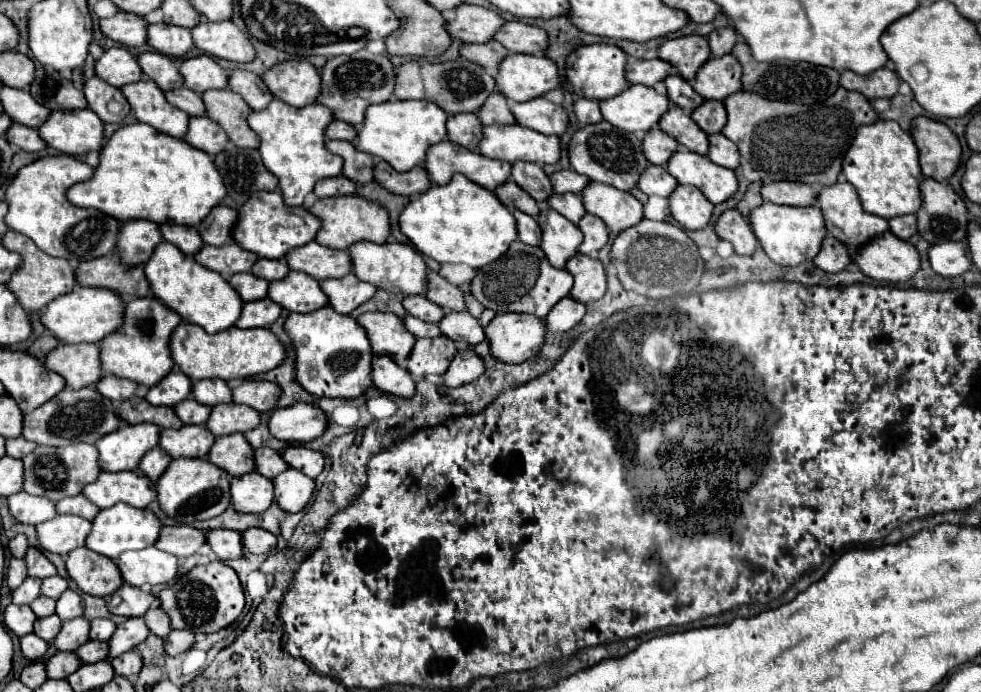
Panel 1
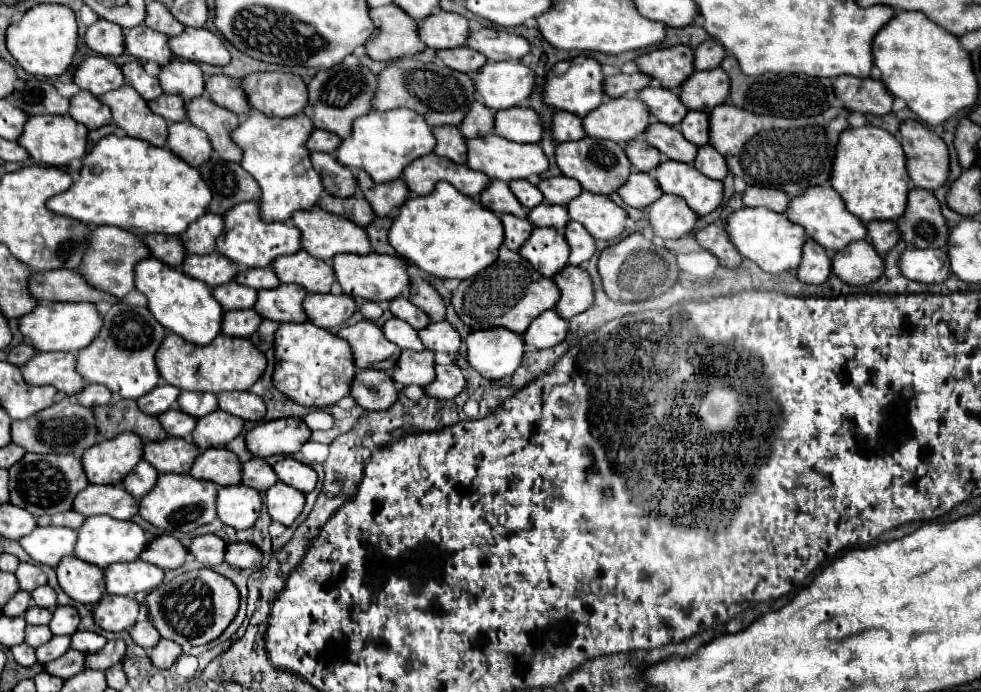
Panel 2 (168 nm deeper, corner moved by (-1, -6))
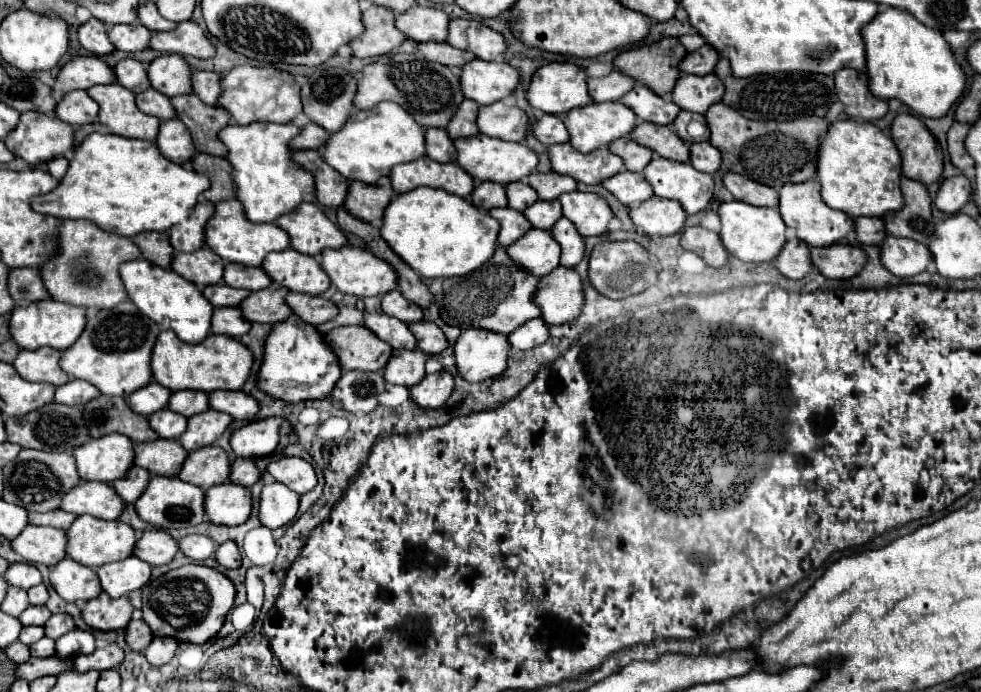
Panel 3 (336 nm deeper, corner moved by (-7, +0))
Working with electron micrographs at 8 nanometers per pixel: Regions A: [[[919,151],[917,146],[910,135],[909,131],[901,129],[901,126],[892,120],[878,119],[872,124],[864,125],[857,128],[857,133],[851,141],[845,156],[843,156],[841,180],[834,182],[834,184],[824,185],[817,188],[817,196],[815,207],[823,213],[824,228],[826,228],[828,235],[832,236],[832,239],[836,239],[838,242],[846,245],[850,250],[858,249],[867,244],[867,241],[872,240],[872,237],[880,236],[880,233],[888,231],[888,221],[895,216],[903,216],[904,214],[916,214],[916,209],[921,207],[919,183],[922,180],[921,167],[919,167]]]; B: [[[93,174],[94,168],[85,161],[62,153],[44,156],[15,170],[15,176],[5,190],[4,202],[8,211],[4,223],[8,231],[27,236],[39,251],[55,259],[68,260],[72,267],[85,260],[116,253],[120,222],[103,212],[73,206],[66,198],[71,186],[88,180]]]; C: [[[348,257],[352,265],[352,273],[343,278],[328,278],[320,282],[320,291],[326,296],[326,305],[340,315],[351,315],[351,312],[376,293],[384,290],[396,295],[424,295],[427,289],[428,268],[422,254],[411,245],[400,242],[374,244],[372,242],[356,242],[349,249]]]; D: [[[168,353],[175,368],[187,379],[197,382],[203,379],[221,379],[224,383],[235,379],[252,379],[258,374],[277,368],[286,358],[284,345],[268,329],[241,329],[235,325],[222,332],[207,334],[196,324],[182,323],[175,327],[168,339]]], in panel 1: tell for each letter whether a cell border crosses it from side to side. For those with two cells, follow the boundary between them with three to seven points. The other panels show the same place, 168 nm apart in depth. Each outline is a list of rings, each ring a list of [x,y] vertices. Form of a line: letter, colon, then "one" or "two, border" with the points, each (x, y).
A: two, border (842, 179), (854, 188), (855, 194), (865, 211), (877, 213), (887, 221)
B: one
C: two, border (351, 274), (368, 282), (376, 290)
D: one

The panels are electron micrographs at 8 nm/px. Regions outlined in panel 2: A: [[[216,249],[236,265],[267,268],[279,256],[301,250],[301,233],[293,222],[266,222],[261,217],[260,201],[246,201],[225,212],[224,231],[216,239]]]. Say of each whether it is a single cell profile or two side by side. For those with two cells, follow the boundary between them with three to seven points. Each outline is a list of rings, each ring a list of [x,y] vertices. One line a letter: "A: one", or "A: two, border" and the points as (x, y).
A: one

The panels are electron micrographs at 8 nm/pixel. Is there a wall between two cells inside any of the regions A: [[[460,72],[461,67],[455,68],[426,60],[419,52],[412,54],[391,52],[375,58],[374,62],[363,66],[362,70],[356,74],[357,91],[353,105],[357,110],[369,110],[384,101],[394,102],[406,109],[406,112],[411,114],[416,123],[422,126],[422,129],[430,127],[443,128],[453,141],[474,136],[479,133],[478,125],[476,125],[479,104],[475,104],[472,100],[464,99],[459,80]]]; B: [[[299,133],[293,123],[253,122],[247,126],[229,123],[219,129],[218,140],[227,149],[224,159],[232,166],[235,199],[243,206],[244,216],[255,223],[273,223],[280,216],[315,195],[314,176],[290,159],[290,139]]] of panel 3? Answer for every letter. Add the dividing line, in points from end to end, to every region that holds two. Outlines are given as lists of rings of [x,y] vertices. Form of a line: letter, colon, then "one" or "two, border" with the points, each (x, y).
A: two, border (464, 99), (449, 118), (445, 129)
B: one

